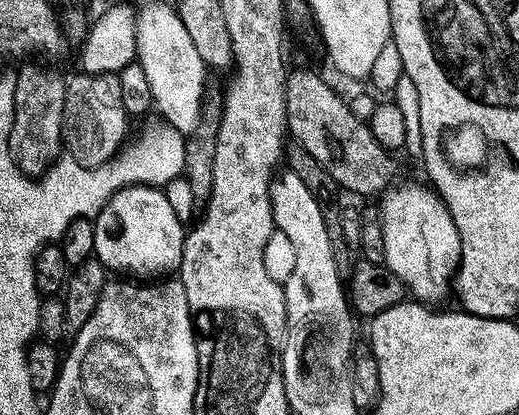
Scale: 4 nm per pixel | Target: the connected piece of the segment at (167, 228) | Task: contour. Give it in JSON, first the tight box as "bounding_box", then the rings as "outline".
{"bounding_box":[94,187,188,277],"outline":[[[126,187],[108,201],[106,208],[97,212],[94,254],[106,266],[107,272],[127,271],[130,275],[170,277],[181,268],[188,231],[187,228],[182,228],[182,219],[178,216],[177,209],[165,194],[165,190],[157,187]]]}

